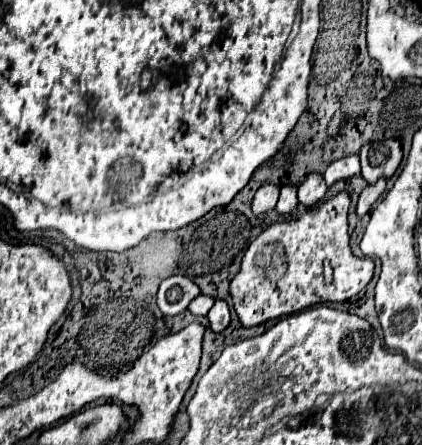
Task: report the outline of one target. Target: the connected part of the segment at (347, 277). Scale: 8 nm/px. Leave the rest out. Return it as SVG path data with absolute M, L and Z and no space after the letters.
M344 189L314 209L300 213L294 219L284 219L268 225L246 249L238 275L230 281L230 297L234 301L234 311L242 327L254 327L268 319L286 317L298 313L306 307L324 303L324 301L346 301L360 293L374 277L374 261L358 259L350 251L348 235L348 207L350 193Z

